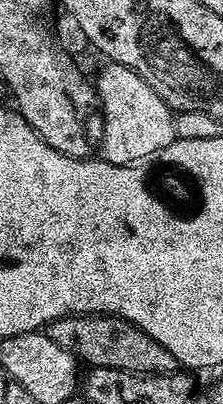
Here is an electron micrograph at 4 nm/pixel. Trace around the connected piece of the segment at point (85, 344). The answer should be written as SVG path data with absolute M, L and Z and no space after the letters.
M69 314L50 323L44 333L60 344L60 348L72 352L79 363L90 368L107 366L127 370L130 374L173 374L179 369L176 356L172 356L164 344L156 344L156 340L140 332L140 328L110 314Z

